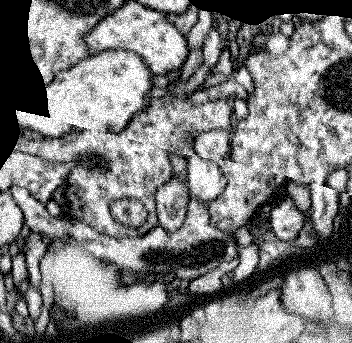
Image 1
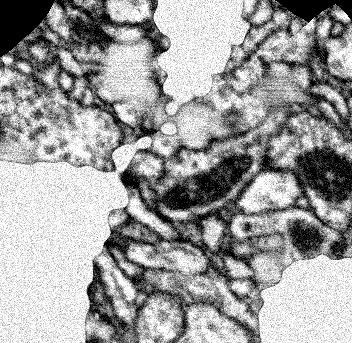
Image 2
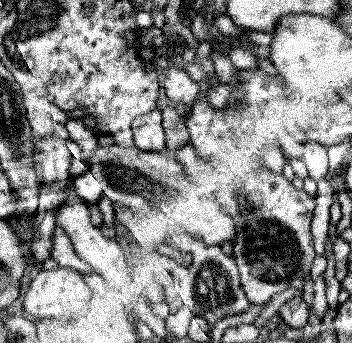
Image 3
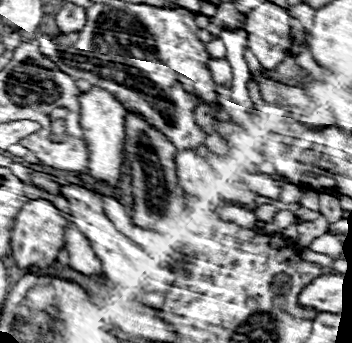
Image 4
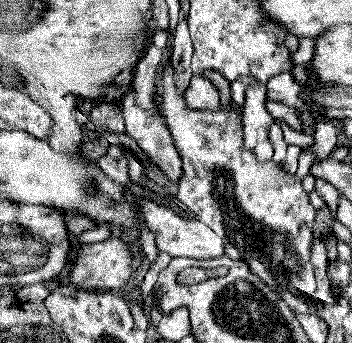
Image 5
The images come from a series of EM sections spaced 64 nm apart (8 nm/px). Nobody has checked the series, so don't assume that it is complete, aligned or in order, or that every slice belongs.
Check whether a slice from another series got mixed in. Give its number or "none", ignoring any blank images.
none

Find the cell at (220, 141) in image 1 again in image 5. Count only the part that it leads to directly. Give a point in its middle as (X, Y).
(203, 94)

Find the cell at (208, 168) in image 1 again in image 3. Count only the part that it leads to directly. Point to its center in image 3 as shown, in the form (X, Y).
(148, 131)

